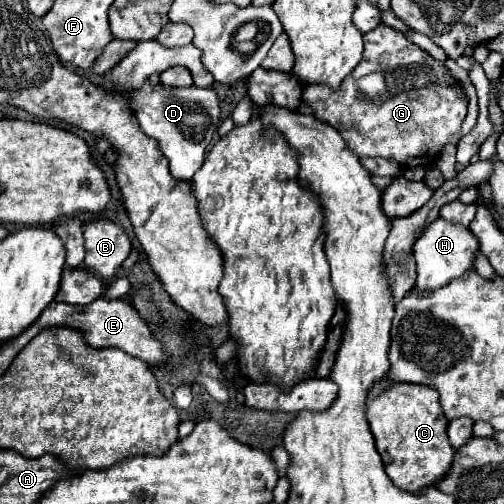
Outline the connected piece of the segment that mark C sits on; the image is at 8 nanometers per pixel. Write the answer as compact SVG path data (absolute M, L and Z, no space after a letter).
M375 383L367 395L367 421L385 471L401 489L419 491L435 485L449 471L455 449L447 439L447 419L431 387L423 387L421 383L391 383L379 391L379 383Z

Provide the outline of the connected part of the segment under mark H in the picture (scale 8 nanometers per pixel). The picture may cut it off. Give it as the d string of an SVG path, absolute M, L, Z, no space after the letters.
M441 217L431 221L419 235L413 247L415 265L417 265L417 277L415 277L415 289L417 291L435 291L439 287L445 287L449 281L461 277L467 269L473 269L473 255L479 249L479 241L475 235L459 225L453 225Z

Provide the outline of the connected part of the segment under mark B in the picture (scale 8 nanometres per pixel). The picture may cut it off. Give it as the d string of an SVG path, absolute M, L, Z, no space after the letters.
M91 221L83 227L83 235L85 267L105 281L113 279L131 253L131 239L123 227L113 221Z

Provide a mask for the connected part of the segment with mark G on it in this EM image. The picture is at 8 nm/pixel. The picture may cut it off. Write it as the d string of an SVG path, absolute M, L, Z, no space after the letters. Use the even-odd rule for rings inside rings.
M387 25L375 27L373 31L363 35L363 45L365 49L361 63L343 79L339 89L331 89L323 83L309 83L303 87L303 101L315 111L315 117L319 121L335 127L335 131L339 131L339 135L359 157L383 157L399 163L401 167L433 163L445 143L453 135L461 133L461 123L467 115L467 95L463 83L455 79L453 73L441 61L433 59L427 51L407 41L401 31L391 29ZM371 73L383 73L385 91L377 95L365 95L357 87L357 81Z

